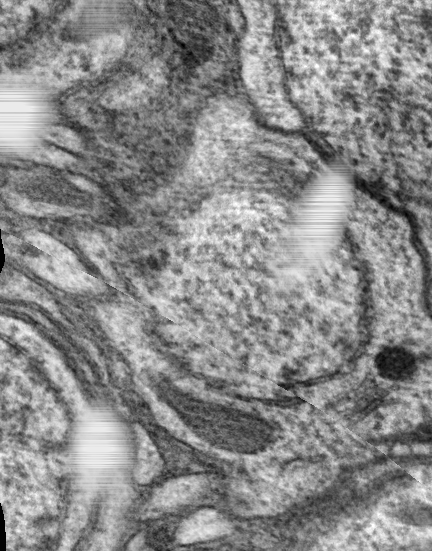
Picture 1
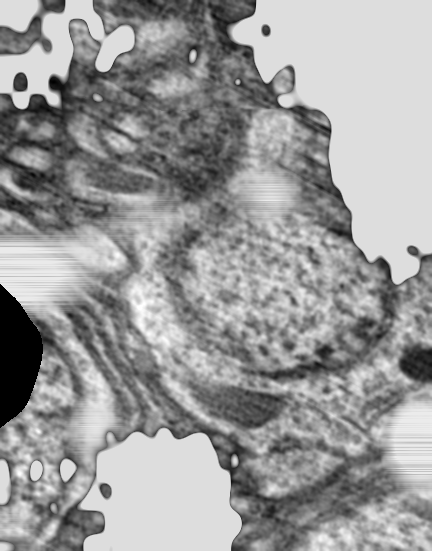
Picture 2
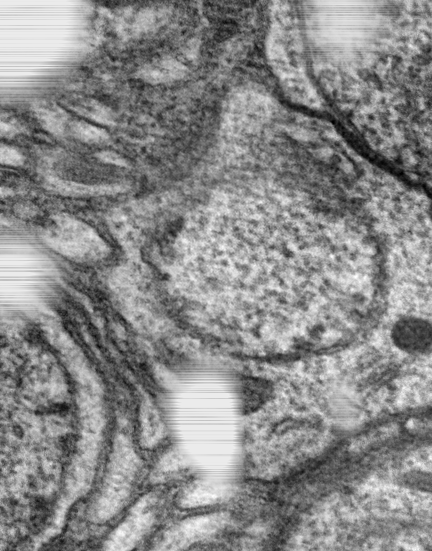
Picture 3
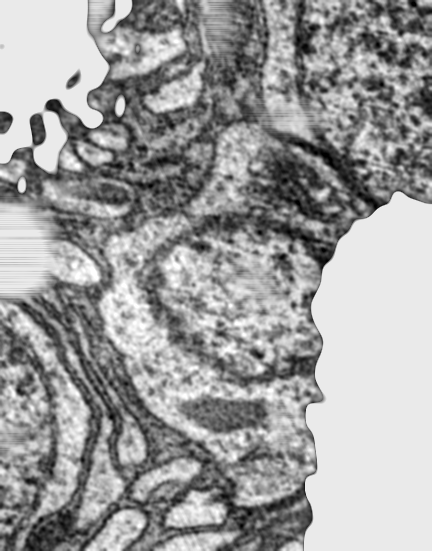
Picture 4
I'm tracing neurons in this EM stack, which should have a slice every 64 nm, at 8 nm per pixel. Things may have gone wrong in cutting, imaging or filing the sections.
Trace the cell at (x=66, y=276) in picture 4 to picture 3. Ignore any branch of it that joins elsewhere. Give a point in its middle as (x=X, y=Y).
(x=67, y=235)

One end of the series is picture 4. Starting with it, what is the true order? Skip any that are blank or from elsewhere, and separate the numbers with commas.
4, 2, 3, 1

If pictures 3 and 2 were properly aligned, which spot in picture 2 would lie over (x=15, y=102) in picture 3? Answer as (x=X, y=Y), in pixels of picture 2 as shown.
(x=39, y=103)

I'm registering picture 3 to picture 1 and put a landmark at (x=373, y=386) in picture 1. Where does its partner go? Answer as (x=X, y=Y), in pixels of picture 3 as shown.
(x=389, y=356)

